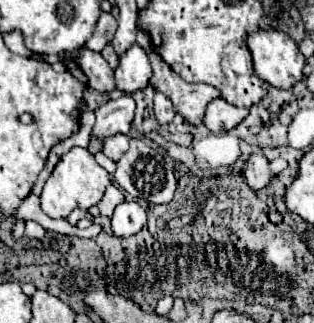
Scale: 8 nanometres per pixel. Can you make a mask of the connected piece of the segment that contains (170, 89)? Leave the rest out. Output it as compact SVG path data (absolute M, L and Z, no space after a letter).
M144 30L138 32L138 44L142 44L148 52L150 64L152 64L152 76L148 84L152 84L154 90L168 96L174 104L174 110L184 116L190 124L202 124L206 104L220 96L220 92L210 84L188 84L184 82L154 50L150 44L150 38Z

